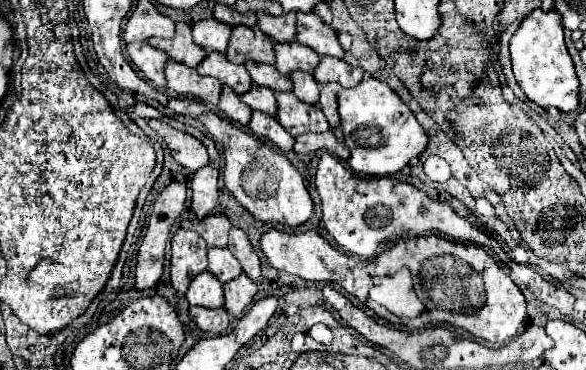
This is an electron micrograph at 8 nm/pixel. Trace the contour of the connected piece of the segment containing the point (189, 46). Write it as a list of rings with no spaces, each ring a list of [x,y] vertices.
[[[177,22],[175,24],[175,38],[165,40],[165,38],[149,38],[149,44],[165,50],[169,58],[173,58],[175,62],[187,64],[187,66],[197,66],[203,58],[205,58],[205,50],[201,46],[197,46],[191,38],[191,26],[185,22]]]

